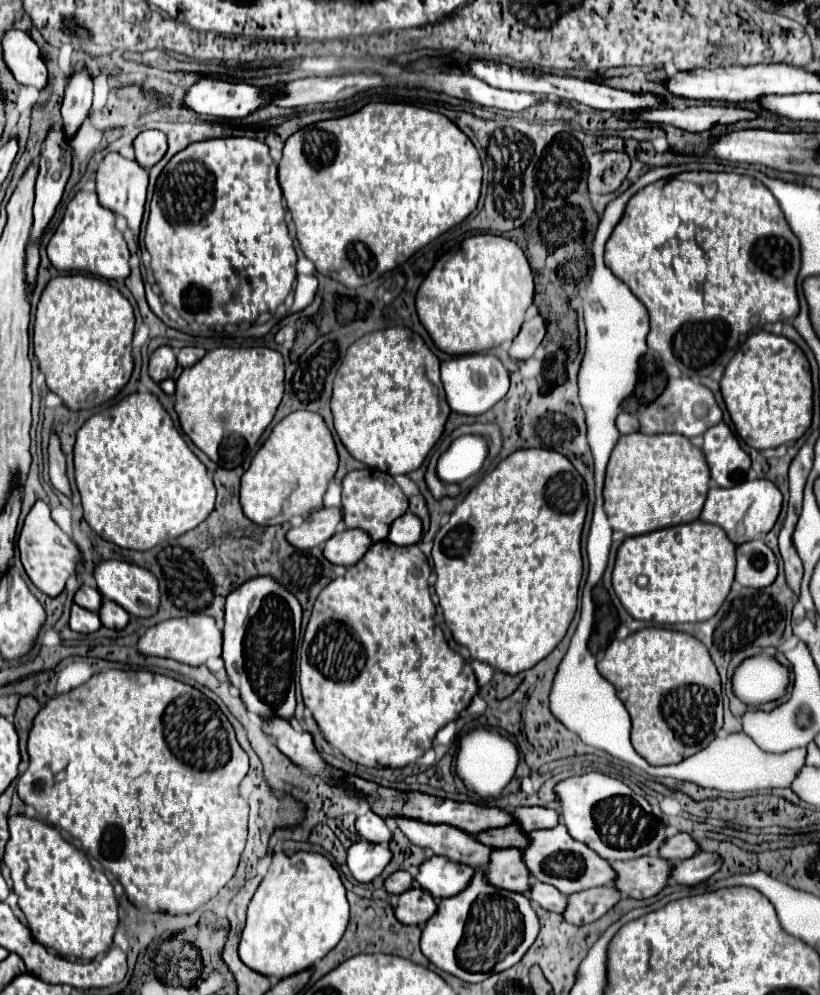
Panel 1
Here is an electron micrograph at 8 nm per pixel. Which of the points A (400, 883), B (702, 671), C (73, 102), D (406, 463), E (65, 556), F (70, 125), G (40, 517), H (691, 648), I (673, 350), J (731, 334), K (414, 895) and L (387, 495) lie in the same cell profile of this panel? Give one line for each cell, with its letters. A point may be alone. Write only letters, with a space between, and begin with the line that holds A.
A
B H
C F
D
E G
I J
K
L

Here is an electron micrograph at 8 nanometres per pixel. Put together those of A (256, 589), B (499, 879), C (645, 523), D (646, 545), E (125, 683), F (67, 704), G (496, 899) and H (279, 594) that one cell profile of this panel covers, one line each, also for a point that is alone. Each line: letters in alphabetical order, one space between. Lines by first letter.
A H
B
C
D
E F
G

